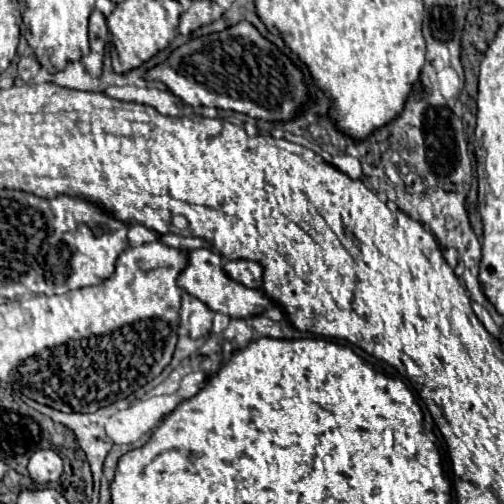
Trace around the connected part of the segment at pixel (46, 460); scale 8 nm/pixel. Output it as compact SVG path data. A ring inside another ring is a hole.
M36 451L28 461L28 475L40 485L58 481L62 475L62 459L54 451Z

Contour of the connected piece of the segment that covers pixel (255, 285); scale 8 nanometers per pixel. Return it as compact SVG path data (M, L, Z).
M236 259L236 261L226 261L224 271L230 279L242 283L244 287L250 289L262 289L262 265L256 261L246 261L246 259Z

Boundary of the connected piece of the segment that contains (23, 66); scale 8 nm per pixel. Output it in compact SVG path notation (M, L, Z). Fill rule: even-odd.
M20 57L18 69L16 69L20 81L26 81L26 83L32 81L38 75L38 71L40 71L40 65L38 65L38 61L34 57Z

